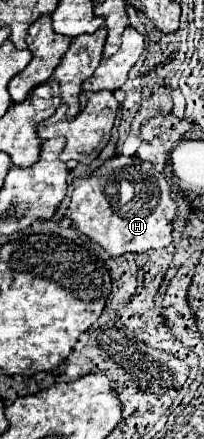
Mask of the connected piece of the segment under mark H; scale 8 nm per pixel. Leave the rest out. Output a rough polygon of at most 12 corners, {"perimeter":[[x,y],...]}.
{"perimeter":[[136,156],[76,178],[72,224],[110,256],[160,250],[178,204]]}

